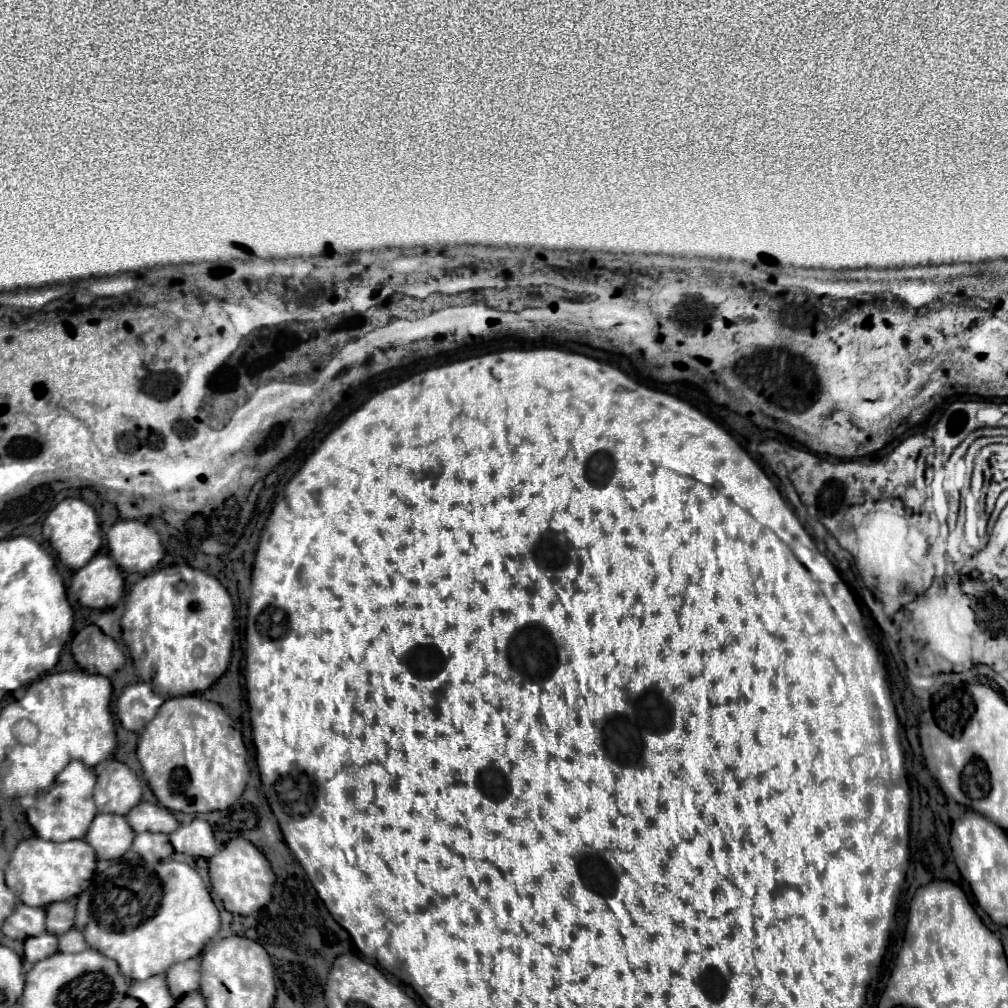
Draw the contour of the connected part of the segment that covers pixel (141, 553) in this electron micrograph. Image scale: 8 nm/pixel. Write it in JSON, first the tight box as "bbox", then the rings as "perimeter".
{"bbox":[106,520,164,572],"perimeter":[[[118,520],[106,538],[110,556],[124,572],[148,572],[164,556],[158,532],[138,520]]]}

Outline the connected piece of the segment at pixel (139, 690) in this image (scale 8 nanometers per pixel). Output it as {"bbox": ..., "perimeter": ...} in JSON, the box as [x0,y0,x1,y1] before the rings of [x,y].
{"bbox":[116,682,164,732],"perimeter":[[[136,682],[128,684],[116,700],[116,716],[120,724],[130,732],[142,732],[142,728],[156,716],[162,706],[164,696],[160,696],[152,684]]]}

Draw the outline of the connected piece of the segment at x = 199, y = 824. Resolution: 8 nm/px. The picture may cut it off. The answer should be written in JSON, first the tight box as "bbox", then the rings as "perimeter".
{"bbox":[170,818,218,858],"perimeter":[[[194,818],[190,824],[174,830],[170,834],[170,842],[172,842],[176,852],[188,854],[188,856],[210,858],[218,850],[210,824],[206,820],[200,820],[200,818]]]}

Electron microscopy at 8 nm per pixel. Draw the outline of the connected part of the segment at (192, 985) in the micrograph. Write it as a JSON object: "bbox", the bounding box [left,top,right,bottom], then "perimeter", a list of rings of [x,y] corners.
{"bbox":[166,958,200,998],"perimeter":[[[190,958],[186,962],[174,964],[166,972],[166,982],[168,982],[168,988],[174,998],[182,998],[184,994],[198,990],[198,986],[200,986],[200,960]]]}

